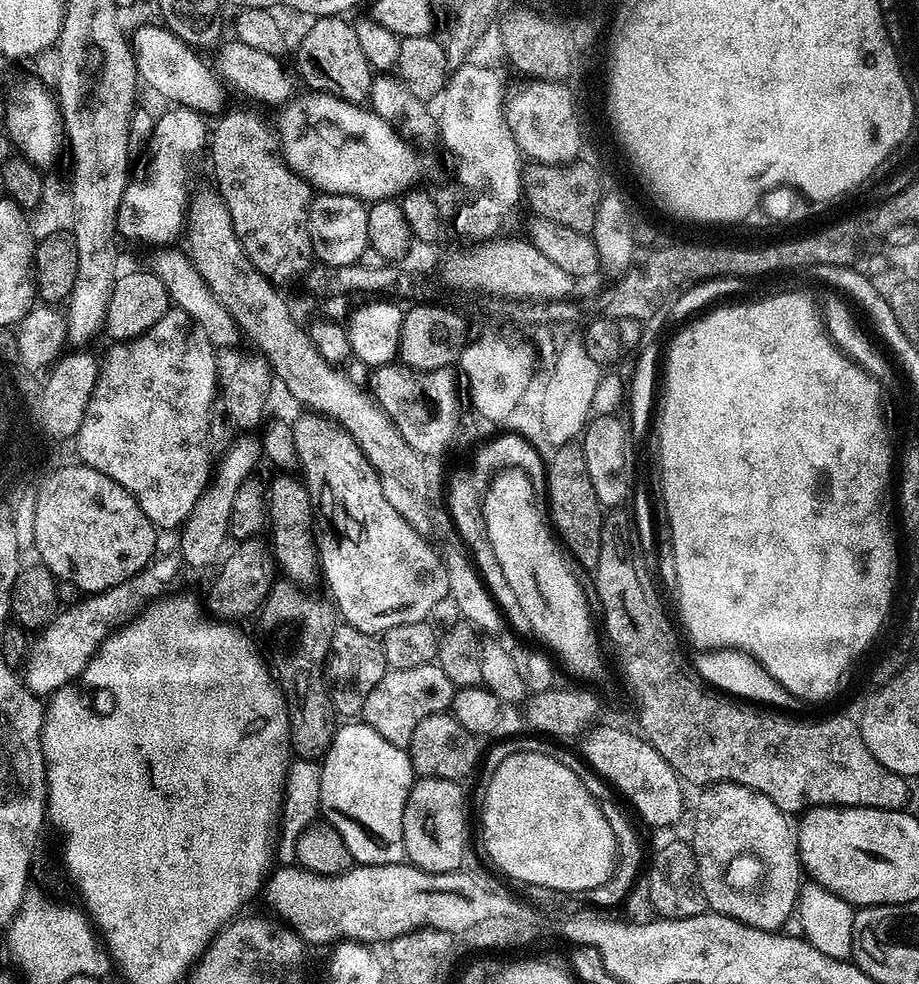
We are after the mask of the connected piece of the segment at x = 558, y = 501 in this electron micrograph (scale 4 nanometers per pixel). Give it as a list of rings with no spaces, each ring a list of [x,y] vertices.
[[[571,442],[559,445],[555,452],[552,460],[550,458],[546,464],[546,497],[548,496],[546,512],[550,517],[551,527],[559,543],[566,549],[567,555],[577,565],[580,563],[588,570],[595,570],[598,566],[598,554],[602,554],[605,509],[598,502],[598,494],[594,494],[594,485],[591,484],[590,474],[586,471],[583,447],[579,443]]]

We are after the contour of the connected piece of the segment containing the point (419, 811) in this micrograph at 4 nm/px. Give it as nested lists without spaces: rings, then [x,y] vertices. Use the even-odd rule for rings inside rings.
[[[442,778],[417,779],[406,798],[406,810],[402,814],[402,838],[407,863],[415,864],[423,872],[454,872],[464,860],[464,847],[468,844],[468,812],[464,809],[464,792],[455,780]]]

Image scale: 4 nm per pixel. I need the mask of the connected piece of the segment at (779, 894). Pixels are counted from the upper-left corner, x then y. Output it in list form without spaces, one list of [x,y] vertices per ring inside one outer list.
[[[722,782],[709,785],[701,792],[697,797],[700,812],[692,812],[690,843],[696,856],[696,873],[699,874],[705,905],[713,912],[755,929],[779,931],[795,913],[802,883],[800,853],[789,817],[778,810],[770,798],[741,784]]]

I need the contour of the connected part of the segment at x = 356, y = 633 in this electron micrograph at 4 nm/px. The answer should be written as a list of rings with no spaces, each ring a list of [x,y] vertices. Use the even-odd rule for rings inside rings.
[[[343,622],[337,623],[332,630],[328,657],[322,665],[322,688],[331,711],[333,708],[338,715],[344,716],[340,718],[359,717],[364,711],[370,690],[374,690],[374,686],[382,682],[387,671],[389,666],[384,657],[384,649],[373,633],[363,632]]]

